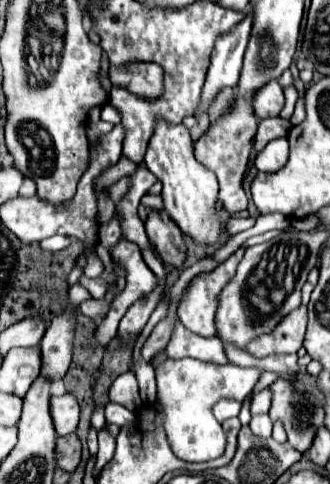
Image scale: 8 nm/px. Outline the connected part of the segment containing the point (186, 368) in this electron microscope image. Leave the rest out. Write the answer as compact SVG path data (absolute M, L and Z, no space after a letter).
M167 359L155 365L157 397L165 409L165 431L169 445L183 461L209 461L223 455L227 439L221 423L213 417L213 405L221 397L243 401L261 377L261 369L241 369L235 365L217 365L187 359Z

